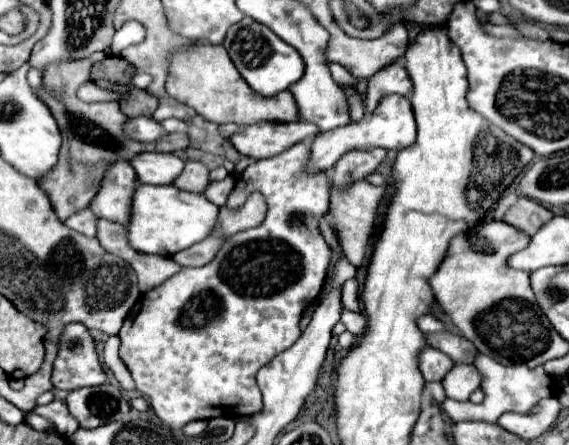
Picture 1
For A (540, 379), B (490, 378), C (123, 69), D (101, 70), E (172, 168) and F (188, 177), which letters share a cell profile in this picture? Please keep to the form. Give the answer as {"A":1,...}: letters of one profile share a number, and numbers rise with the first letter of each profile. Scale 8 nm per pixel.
{"A":1,"B":1,"C":2,"D":2,"E":3,"F":4}

